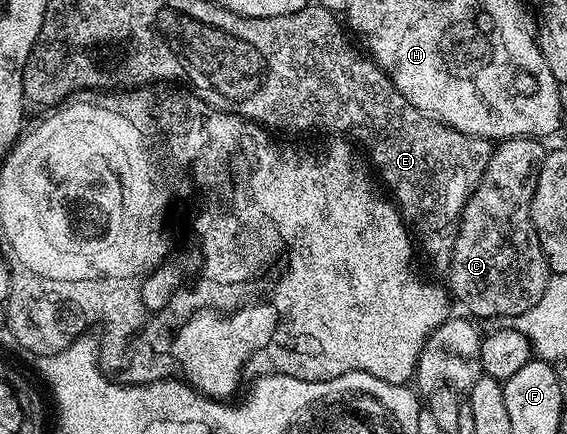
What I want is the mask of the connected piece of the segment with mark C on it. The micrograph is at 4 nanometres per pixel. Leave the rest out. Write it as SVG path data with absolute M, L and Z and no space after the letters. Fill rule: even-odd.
M523 137L500 141L491 153L489 165L482 175L482 182L478 184L462 212L459 235L449 254L451 268L447 286L452 297L458 303L460 301L469 311L466 313L472 317L481 319L520 316L525 310L535 306L548 288L551 271L540 239L537 238L536 228L531 222L531 202L547 153L544 146L540 140Z

